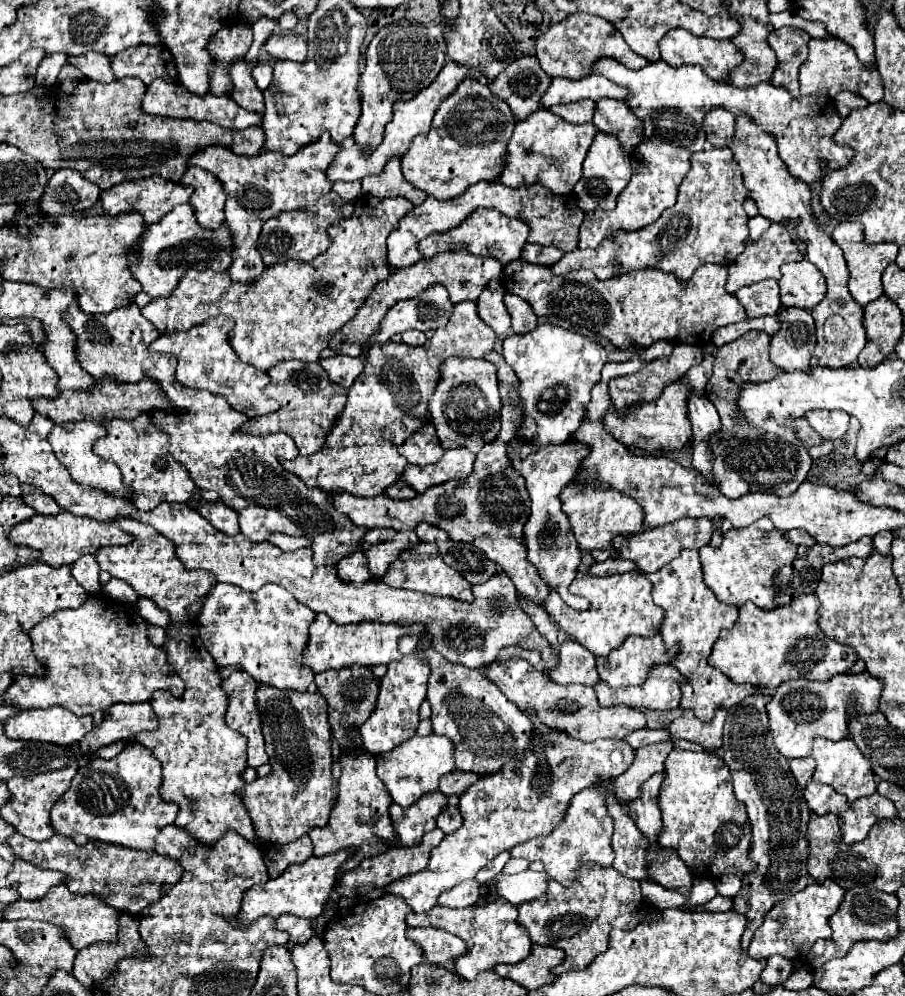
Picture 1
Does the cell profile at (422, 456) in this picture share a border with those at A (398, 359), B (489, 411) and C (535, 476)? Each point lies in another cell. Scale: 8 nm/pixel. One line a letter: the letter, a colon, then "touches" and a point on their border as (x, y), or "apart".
A: touches (405, 440)
B: touches (437, 435)
C: apart

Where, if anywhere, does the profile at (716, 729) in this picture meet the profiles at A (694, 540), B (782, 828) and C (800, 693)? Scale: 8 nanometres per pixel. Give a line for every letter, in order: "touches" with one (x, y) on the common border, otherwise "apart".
A: apart
B: touches (722, 732)
C: apart

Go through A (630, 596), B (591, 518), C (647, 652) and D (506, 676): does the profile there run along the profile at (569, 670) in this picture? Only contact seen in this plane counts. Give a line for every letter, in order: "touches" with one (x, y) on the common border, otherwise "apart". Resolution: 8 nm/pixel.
A: touches (582, 646)
B: apart
C: touches (596, 669)
D: touches (565, 684)

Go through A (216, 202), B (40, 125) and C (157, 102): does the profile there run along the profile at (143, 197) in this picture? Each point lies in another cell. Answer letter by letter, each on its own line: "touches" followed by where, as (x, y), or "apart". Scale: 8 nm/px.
A: touches (189, 187)
B: touches (142, 178)
C: apart

